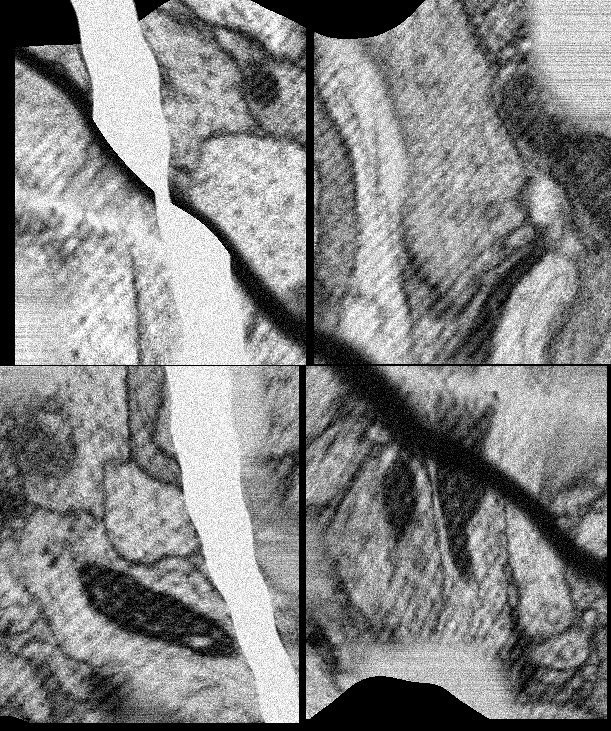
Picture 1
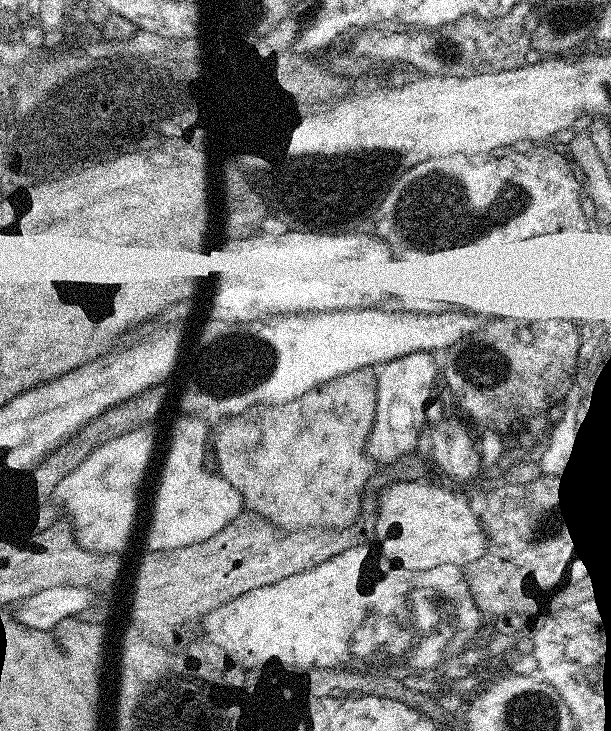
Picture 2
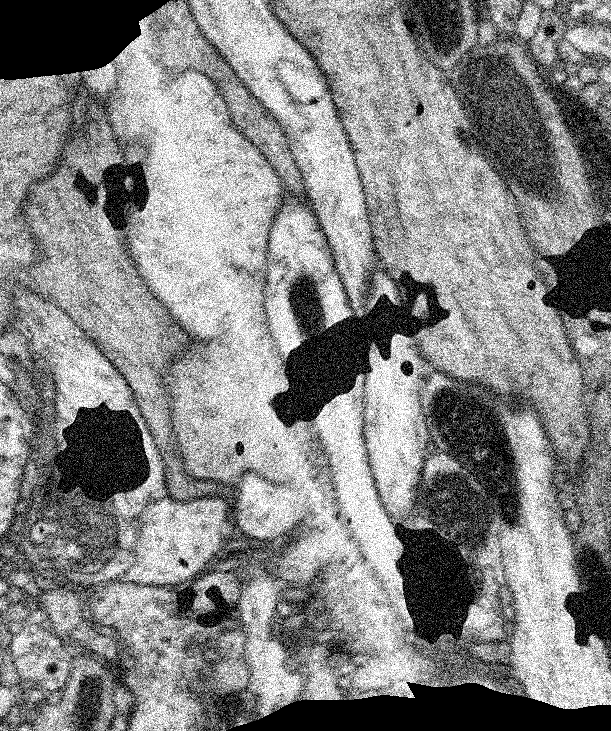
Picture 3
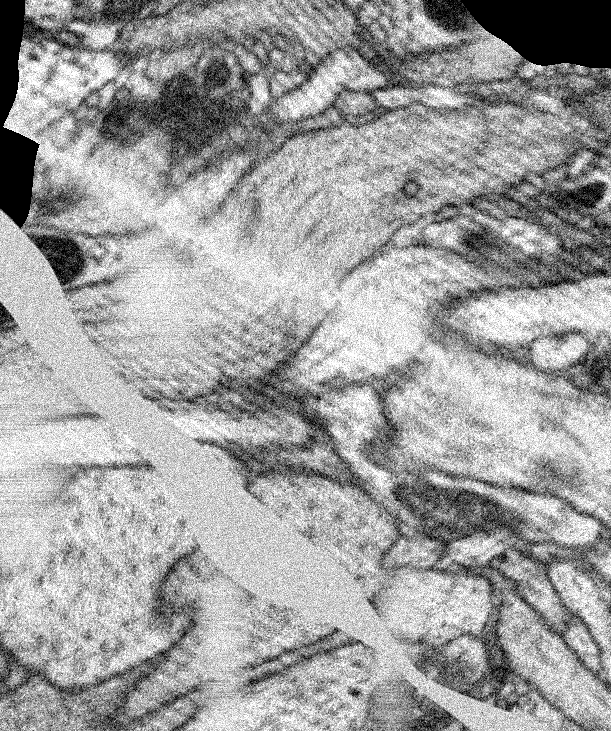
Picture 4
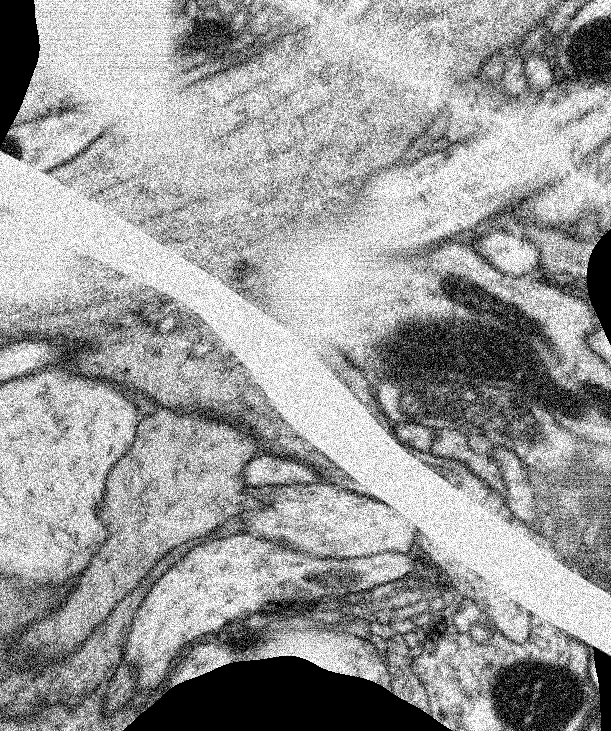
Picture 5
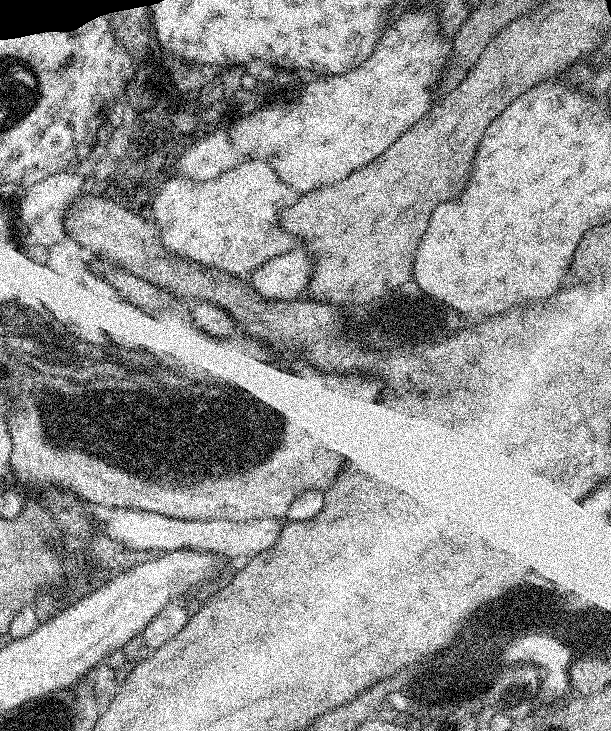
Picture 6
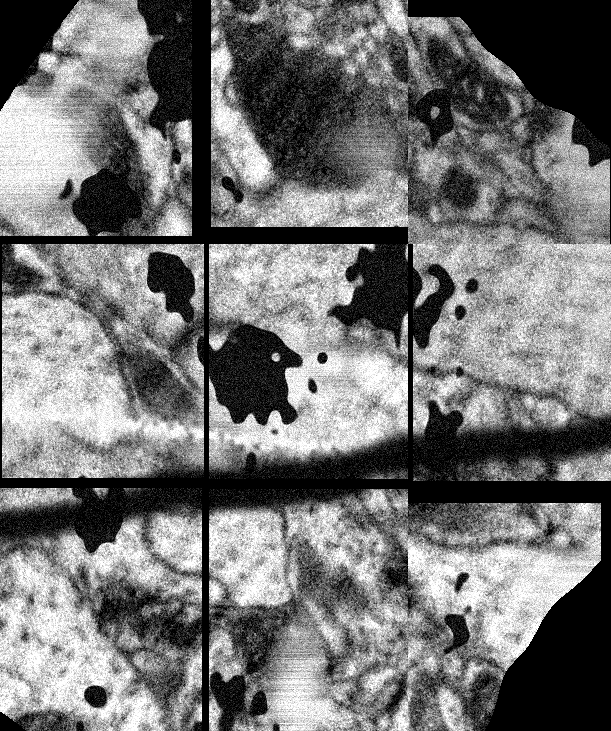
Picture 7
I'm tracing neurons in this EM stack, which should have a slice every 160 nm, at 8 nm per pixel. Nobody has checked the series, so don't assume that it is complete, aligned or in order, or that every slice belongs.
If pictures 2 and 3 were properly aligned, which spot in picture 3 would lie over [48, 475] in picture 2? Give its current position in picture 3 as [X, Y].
[227, 79]

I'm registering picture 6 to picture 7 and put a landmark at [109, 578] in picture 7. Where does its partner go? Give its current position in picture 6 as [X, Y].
[300, 92]

